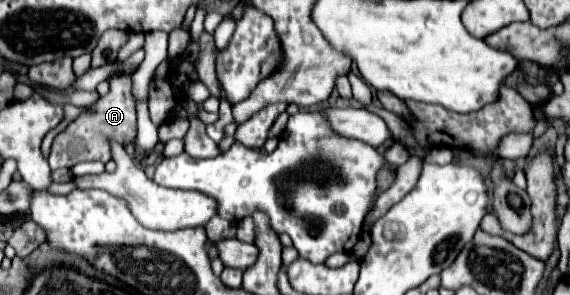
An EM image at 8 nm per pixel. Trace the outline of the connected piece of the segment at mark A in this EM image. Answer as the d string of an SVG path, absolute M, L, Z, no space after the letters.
M113 78L111 80L111 92L103 96L93 108L81 116L77 116L71 126L67 126L53 142L51 148L51 168L71 168L79 162L89 162L89 160L101 160L107 162L111 160L111 150L107 138L115 138L119 142L133 140L137 130L137 120L135 120L135 98L131 92L131 78Z

